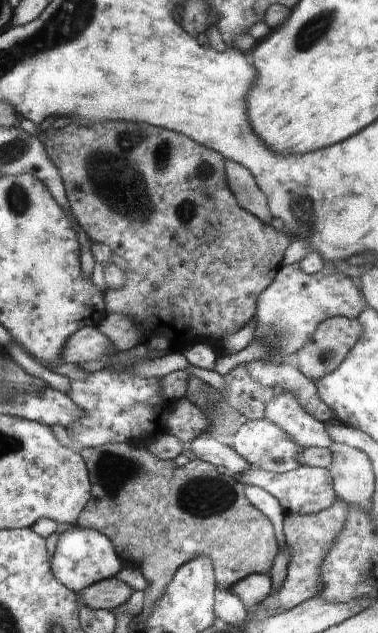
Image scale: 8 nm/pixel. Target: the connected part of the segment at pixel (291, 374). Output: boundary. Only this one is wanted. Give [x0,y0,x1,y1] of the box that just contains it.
[245,361,337,423]

